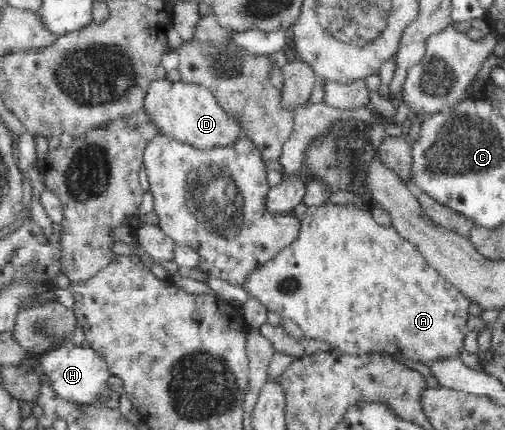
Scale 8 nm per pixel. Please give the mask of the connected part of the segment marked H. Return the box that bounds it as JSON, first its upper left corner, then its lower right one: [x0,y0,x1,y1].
[40,338,109,405]

